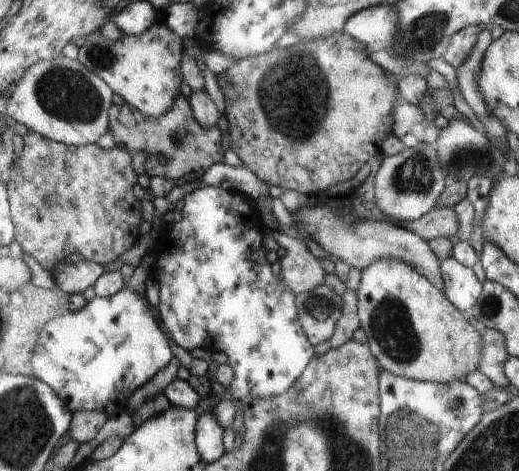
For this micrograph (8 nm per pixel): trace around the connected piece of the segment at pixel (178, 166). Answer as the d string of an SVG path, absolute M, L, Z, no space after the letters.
M181 95L177 97L172 108L160 117L150 117L130 104L113 105L109 113L111 128L109 132L117 146L126 151L143 152L146 156L144 165L146 174L171 178L180 183L181 176L195 172L197 178L205 174L213 164L223 162L221 132L213 125L205 128L196 121L192 106Z

